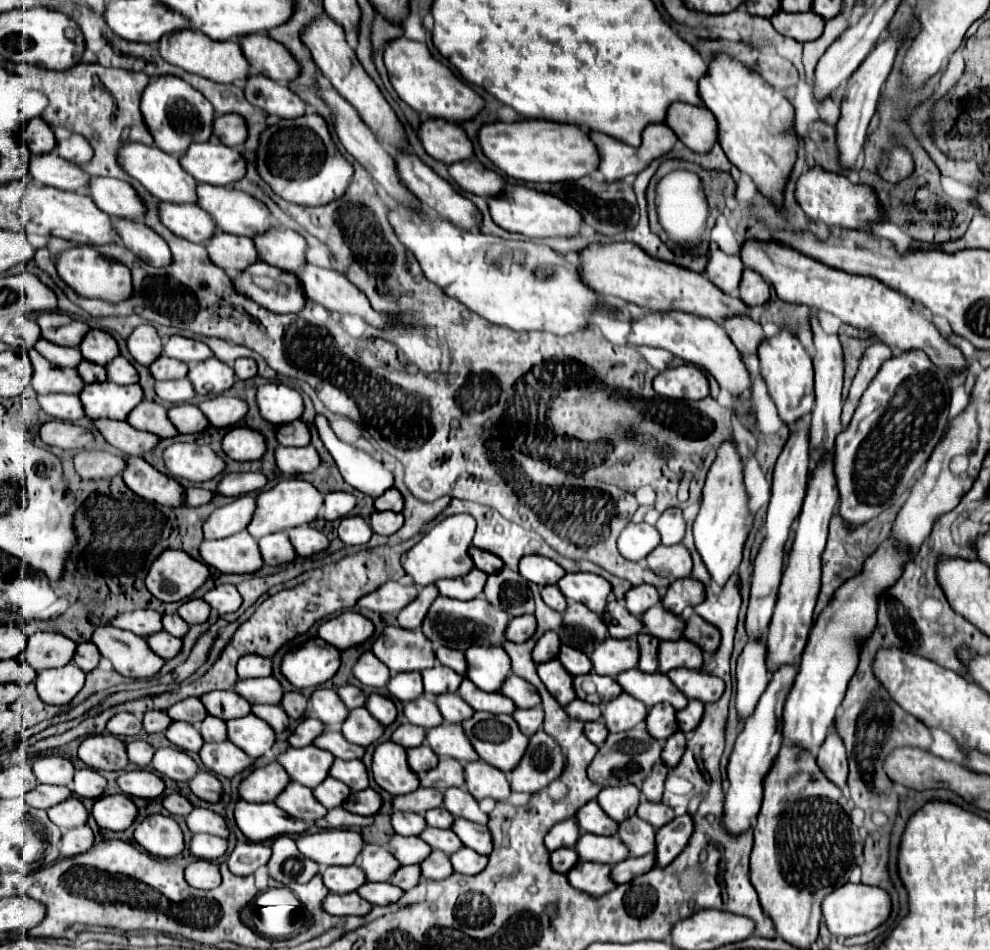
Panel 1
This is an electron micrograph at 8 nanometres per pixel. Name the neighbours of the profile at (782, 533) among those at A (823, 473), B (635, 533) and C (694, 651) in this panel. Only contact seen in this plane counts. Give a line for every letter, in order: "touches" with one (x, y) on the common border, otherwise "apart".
A: touches (776, 599)
B: apart
C: apart

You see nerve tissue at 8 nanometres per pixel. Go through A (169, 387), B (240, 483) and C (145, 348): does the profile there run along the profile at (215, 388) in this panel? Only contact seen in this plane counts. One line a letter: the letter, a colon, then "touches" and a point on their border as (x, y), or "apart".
A: touches (192, 385)
B: apart
C: apart

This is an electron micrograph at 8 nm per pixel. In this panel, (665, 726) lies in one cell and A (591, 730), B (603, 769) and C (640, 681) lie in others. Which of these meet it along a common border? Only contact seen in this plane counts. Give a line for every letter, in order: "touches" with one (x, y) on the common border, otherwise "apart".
A: apart
B: touches (651, 734)
C: touches (665, 702)

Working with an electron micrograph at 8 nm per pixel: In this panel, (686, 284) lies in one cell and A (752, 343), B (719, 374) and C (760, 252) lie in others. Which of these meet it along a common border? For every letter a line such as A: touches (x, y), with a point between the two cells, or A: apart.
A: touches (734, 316)
B: touches (688, 312)
C: apart

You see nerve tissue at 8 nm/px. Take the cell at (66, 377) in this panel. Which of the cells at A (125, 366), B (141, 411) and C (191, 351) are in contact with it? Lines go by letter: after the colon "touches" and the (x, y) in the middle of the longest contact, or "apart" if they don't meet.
A: apart
B: apart
C: apart

